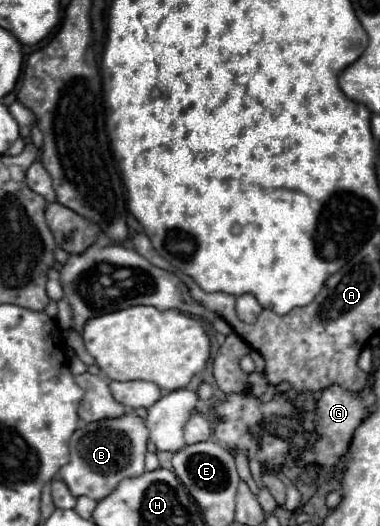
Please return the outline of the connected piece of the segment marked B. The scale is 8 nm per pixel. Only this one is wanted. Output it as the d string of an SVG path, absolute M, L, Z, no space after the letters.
M125 412L119 418L105 418L99 422L83 424L71 436L71 460L57 476L69 486L73 496L89 496L103 500L123 478L137 478L145 474L145 452L147 452L149 430L145 422L133 412Z

